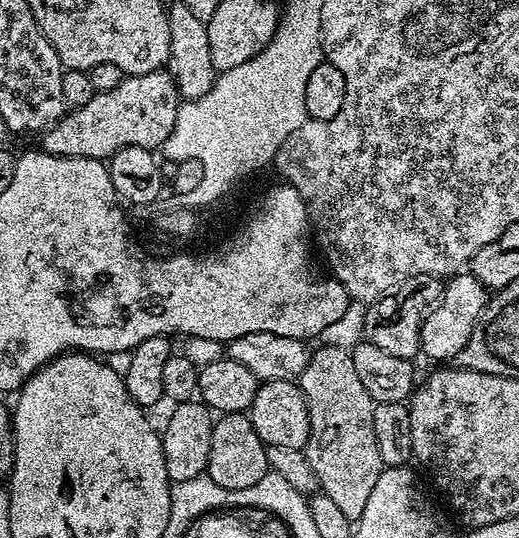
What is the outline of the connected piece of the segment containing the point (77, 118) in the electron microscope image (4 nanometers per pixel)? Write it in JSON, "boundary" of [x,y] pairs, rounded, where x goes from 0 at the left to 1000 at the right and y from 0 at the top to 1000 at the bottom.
{"boundary":[[[318,128],[237,143],[216,171],[183,173],[170,193],[129,203],[112,225],[79,243],[79,277],[112,294],[210,297],[227,279],[268,271],[308,275],[339,230],[347,177]]]}

